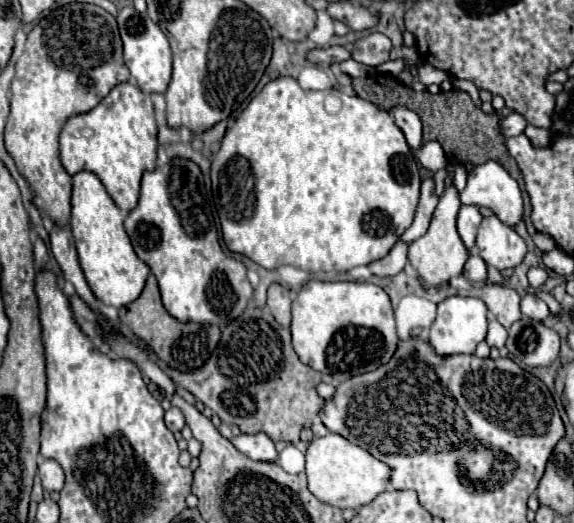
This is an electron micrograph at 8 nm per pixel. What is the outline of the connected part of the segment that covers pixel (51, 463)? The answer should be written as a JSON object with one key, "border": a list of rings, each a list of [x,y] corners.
{"border":[[[43,460],[39,464],[39,476],[41,476],[43,488],[47,492],[53,492],[53,490],[61,490],[63,488],[63,482],[65,482],[63,468],[55,460]]]}

